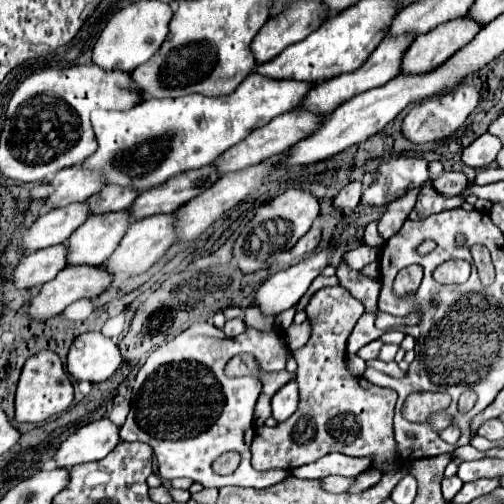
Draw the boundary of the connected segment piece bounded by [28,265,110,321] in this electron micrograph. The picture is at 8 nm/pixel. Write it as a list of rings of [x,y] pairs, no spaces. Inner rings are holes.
[[[76,265],[76,269],[64,267],[52,281],[44,283],[38,295],[30,299],[28,315],[36,321],[48,321],[60,315],[70,303],[78,299],[94,299],[110,285],[108,277],[98,267]]]

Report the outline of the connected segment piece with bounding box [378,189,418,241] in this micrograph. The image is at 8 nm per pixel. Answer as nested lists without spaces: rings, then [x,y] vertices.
[[[418,189],[392,201],[392,205],[388,205],[386,213],[380,217],[380,223],[378,223],[378,231],[384,241],[388,241],[394,233],[400,231],[400,227],[404,225],[404,221],[408,219],[408,215],[416,203],[416,195],[418,195]]]

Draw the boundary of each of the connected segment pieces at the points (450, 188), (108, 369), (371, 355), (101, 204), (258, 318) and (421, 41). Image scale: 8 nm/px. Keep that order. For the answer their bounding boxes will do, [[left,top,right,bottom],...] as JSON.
[[432,171,468,195],[66,331,122,383],[358,339,382,361],[86,185,138,215],[244,303,274,329],[400,21,480,75]]

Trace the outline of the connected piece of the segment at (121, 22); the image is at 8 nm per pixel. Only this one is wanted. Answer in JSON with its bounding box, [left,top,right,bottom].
[92,1,172,73]

